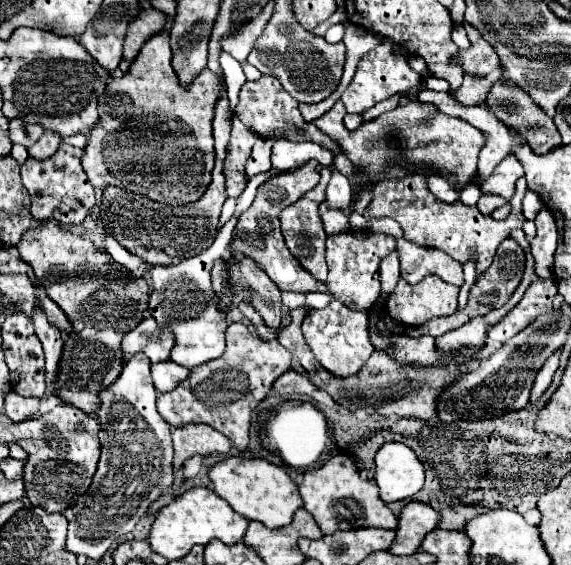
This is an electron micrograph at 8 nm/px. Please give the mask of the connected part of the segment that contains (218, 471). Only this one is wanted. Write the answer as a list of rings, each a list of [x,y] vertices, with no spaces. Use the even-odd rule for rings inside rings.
[[[229,456],[209,470],[209,478],[213,482],[215,494],[227,500],[237,514],[249,520],[257,520],[267,528],[283,528],[291,524],[293,514],[303,506],[299,488],[289,478],[289,474],[283,468],[261,458]]]

